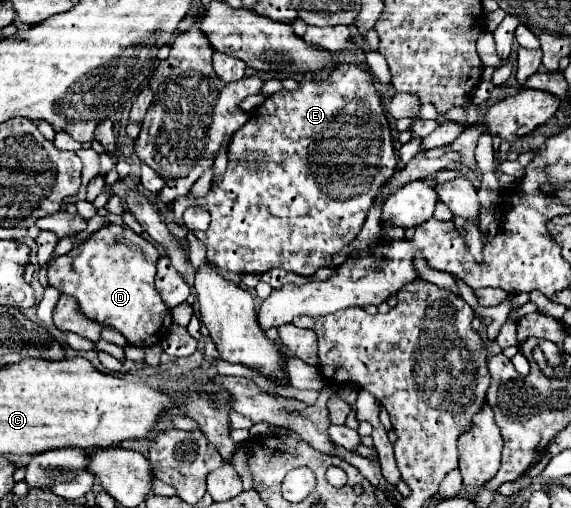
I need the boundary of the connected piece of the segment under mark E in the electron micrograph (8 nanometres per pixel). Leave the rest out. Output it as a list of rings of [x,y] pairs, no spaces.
[[[343,63],[343,65],[337,65],[337,69],[333,71],[333,77],[329,77],[329,81],[325,85],[317,85],[311,77],[303,77],[301,87],[297,91],[273,93],[261,107],[253,109],[251,119],[231,137],[229,167],[227,167],[223,181],[219,181],[215,187],[211,187],[209,195],[199,201],[185,195],[185,197],[181,197],[181,201],[173,203],[175,223],[179,223],[183,227],[183,213],[187,207],[207,209],[211,213],[211,225],[207,231],[195,231],[195,235],[205,243],[209,263],[217,265],[223,271],[245,275],[245,273],[265,273],[273,267],[279,267],[279,269],[285,269],[285,271],[291,271],[297,275],[313,275],[317,269],[329,267],[333,261],[333,253],[347,247],[359,235],[359,231],[365,223],[365,217],[369,213],[369,207],[373,205],[379,189],[393,177],[395,167],[397,167],[397,155],[395,155],[395,141],[391,135],[391,125],[389,125],[389,119],[387,119],[387,113],[383,107],[383,97],[375,89],[369,65],[367,63]]]

